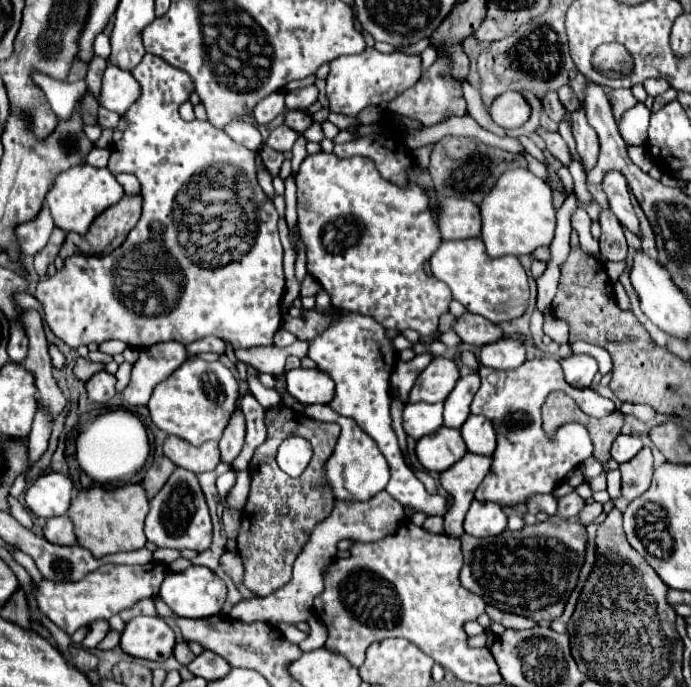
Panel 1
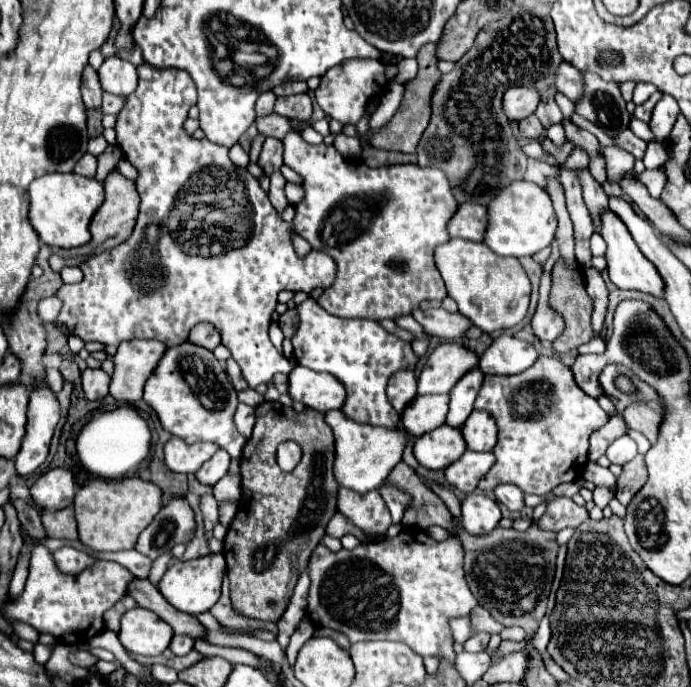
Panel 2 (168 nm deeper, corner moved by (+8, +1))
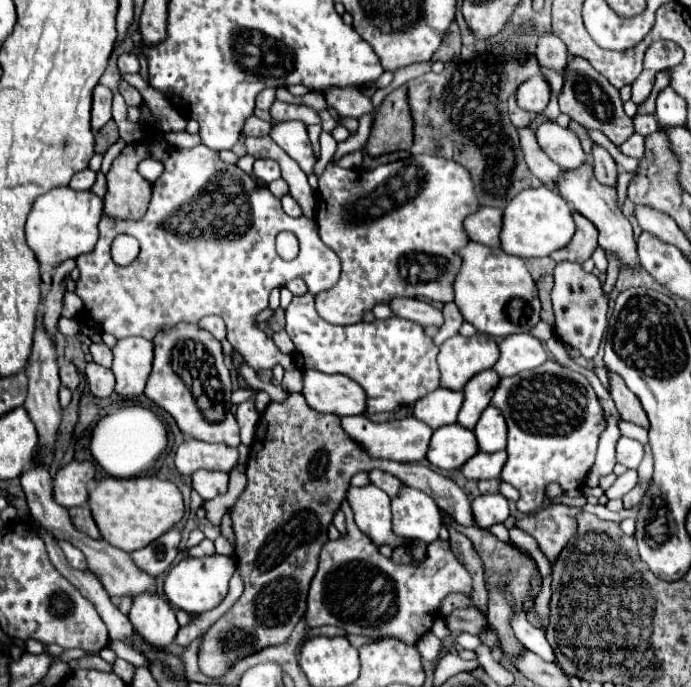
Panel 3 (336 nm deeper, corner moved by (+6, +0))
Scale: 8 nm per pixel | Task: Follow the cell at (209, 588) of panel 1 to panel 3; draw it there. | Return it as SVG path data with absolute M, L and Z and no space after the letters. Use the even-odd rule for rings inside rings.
M211 555L211 557L185 557L181 563L177 563L169 575L165 577L165 595L169 601L183 609L183 611L195 611L195 613L205 613L215 609L223 597L227 595L229 579L235 571L235 561L231 555Z

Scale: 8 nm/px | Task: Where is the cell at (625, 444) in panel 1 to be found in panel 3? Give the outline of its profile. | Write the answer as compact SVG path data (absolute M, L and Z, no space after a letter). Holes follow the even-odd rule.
M621 437L617 441L617 463L625 465L629 469L637 469L643 455L645 455L645 451L639 441L629 439L629 437Z

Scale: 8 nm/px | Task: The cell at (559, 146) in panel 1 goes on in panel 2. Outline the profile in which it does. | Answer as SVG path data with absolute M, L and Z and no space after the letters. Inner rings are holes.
M533 114L533 116L527 116L527 118L519 120L519 130L521 130L521 134L527 136L527 138L539 138L545 128L541 126L539 118Z

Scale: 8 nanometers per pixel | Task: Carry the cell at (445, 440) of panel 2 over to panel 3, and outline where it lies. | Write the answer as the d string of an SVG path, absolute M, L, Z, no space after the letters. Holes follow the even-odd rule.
M453 423L433 431L427 461L439 469L459 469L477 451L473 431Z

